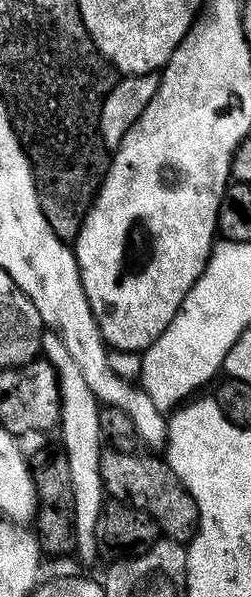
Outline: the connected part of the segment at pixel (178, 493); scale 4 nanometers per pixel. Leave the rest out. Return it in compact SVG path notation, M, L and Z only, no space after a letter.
M104 448L99 454L99 474L108 498L145 511L159 525L159 532L172 541L190 542L199 528L199 512L193 495L181 483L166 460L139 457L138 452L126 453L120 449Z

